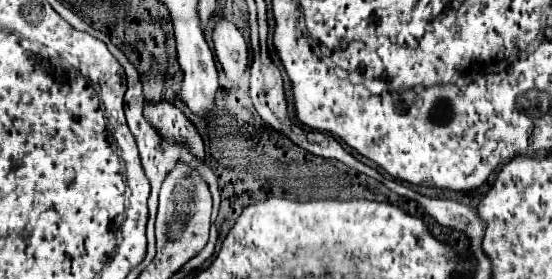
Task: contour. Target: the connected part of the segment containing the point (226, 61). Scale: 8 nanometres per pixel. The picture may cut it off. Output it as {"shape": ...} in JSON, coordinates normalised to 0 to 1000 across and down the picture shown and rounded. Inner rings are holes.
{"shape":[[[404,57],[389,65],[389,100],[386,100],[386,158],[389,158],[389,194],[393,215],[415,287],[433,287],[437,265],[447,244],[447,208],[451,208],[451,172],[437,115],[422,79],[415,79]]]}

